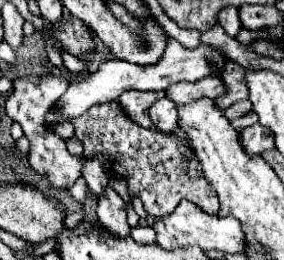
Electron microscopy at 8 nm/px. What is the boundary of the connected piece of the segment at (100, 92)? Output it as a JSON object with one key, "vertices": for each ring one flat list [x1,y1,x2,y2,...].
{"vertices":[[167,37,167,47,161,55,161,59,153,65,135,65,129,61,121,61,121,59,113,59,113,61,105,61,95,73,91,73,87,79,83,81,73,81,69,85,69,89,65,91,65,95,53,105,53,109,57,111,57,115,61,117,59,121,45,121,43,127,47,131,53,131,55,125,71,121,79,115,83,115,91,105,97,103,109,103,109,101,117,101,121,93,129,91,129,89,151,89,151,91,159,91,159,89,167,89,173,83,179,81,199,81,203,77,209,75,223,75,225,65,229,63,229,57,209,45,199,45,195,49,187,49,183,47,179,41,175,41,173,37]]}

